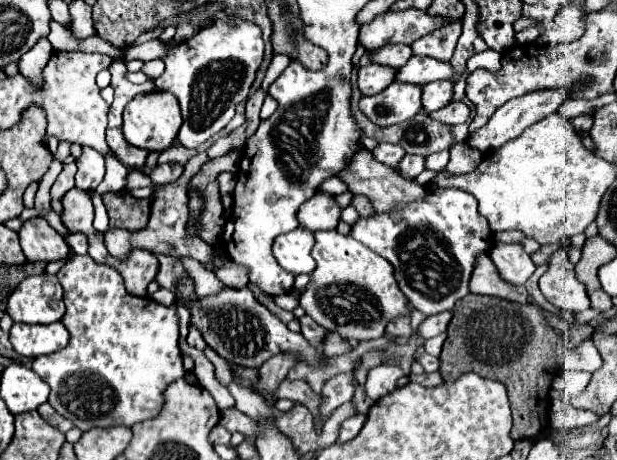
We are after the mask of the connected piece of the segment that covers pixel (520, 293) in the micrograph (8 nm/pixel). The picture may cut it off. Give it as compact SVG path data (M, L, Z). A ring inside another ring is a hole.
M479 254L475 270L471 274L469 290L473 294L489 294L511 302L521 302L521 304L527 302L525 286L511 286L509 282L503 282L495 270L495 264L487 254Z

